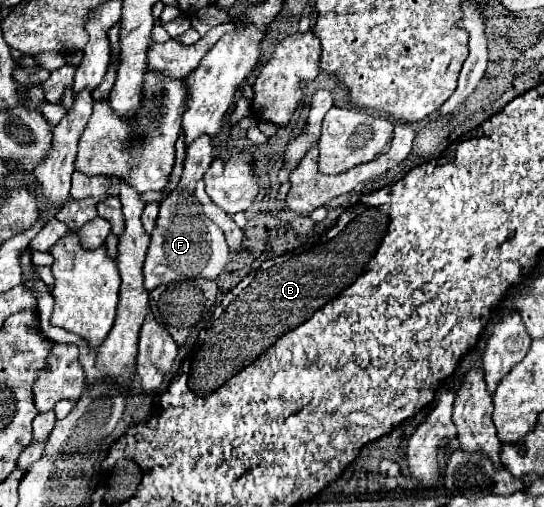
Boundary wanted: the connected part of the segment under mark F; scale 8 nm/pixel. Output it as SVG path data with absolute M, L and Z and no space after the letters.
M199 137L187 149L185 169L177 187L161 201L161 211L157 217L157 225L151 233L151 243L147 249L147 259L143 265L145 289L157 289L159 285L167 285L179 279L215 279L229 261L229 247L225 243L223 231L205 217L201 203L197 201L193 189L197 181L203 179L205 171L213 163L213 151L209 137Z

